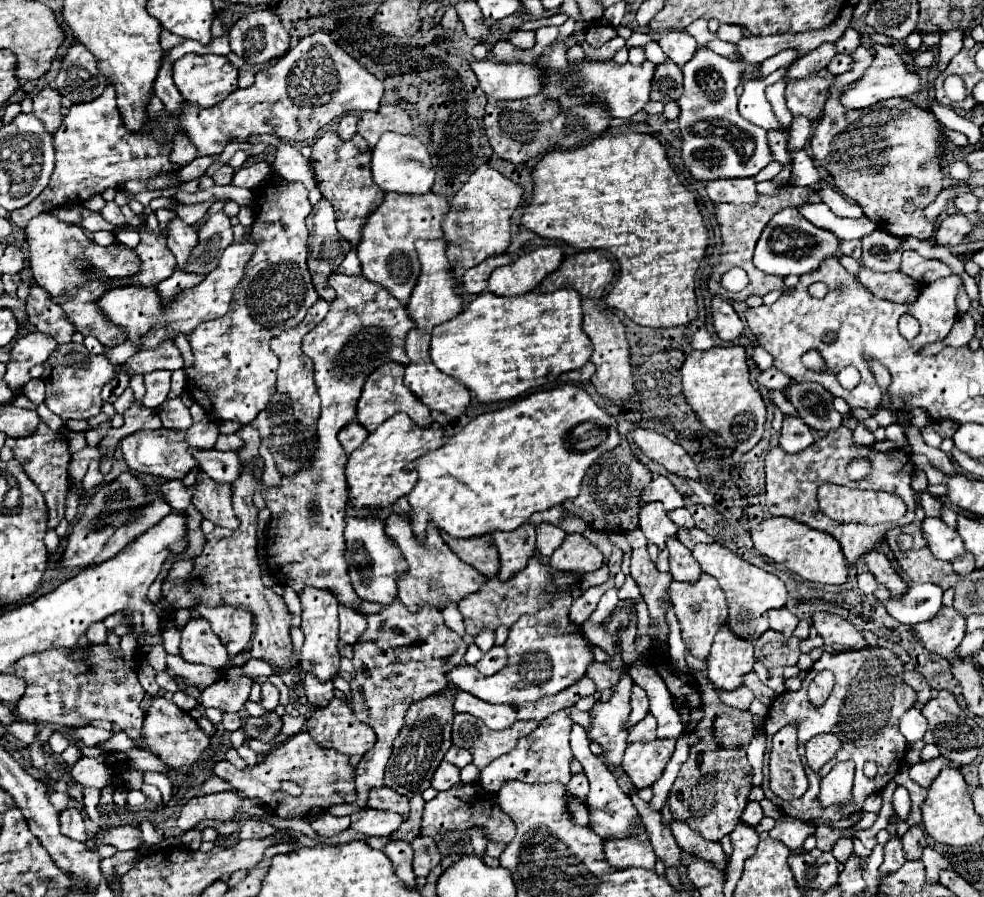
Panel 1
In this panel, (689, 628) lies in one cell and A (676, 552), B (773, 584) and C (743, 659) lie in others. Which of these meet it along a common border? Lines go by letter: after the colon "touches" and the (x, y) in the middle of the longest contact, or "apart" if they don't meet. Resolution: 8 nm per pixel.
A: touches (688, 581)
B: touches (721, 590)
C: touches (713, 640)

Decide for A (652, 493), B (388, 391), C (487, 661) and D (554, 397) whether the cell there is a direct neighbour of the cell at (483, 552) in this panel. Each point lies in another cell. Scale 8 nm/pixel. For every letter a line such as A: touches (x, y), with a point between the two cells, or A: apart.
A: apart
B: apart
C: apart
D: touches (463, 537)

